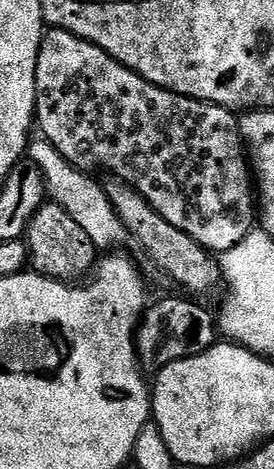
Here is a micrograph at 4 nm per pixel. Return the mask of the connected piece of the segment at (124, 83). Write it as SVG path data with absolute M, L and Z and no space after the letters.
M55 28L49 29L45 33L40 51L38 52L38 68L36 69L36 116L34 119L38 130L41 130L43 141L48 142L62 156L78 170L87 171L88 166L101 166L104 170L109 170L109 175L118 177L124 182L129 182L162 216L162 220L170 220L174 228L182 228L186 236L194 236L198 244L202 244L209 252L223 252L234 248L241 240L251 234L254 229L254 219L258 210L254 205L254 178L250 173L250 162L246 157L246 146L240 137L240 124L237 115L231 110L215 106L209 102L199 102L193 98L187 98L181 94L170 92L161 86L150 84L142 76L138 76L133 70L128 70L118 60L114 60L102 48L98 48L92 42L82 40L65 30Z

